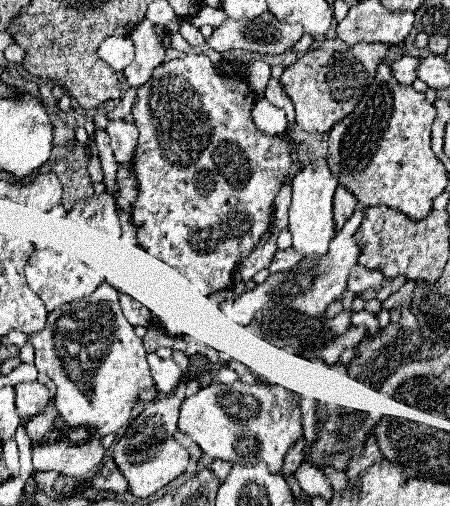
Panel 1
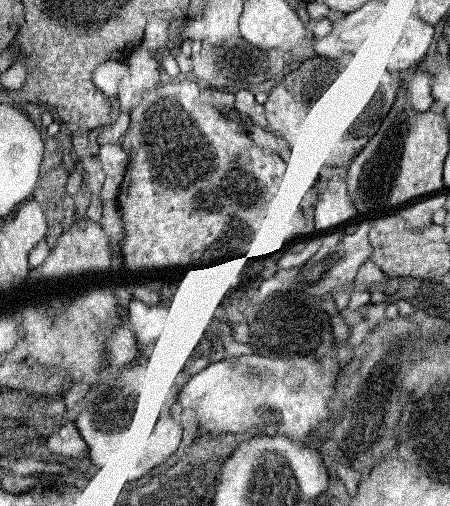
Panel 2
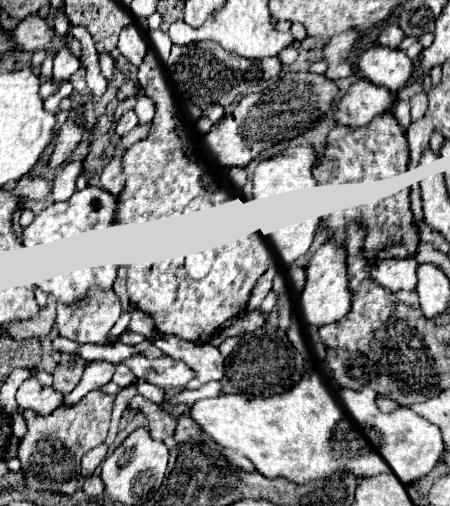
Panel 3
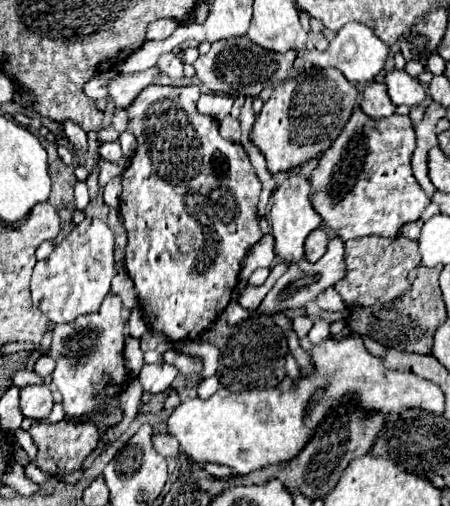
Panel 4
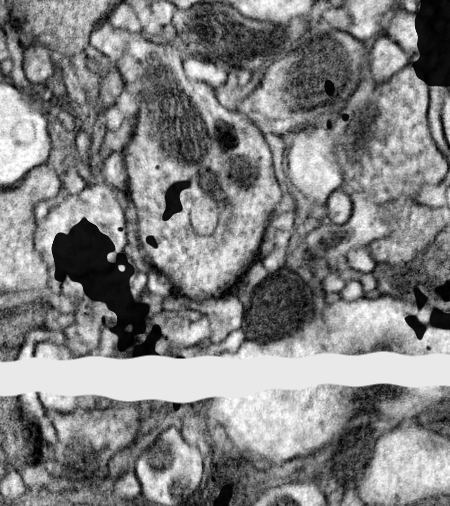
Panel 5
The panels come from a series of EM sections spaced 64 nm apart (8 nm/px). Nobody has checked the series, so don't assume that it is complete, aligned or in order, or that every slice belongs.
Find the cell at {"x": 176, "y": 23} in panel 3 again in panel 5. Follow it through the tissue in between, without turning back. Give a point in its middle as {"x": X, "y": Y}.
{"x": 184, "y": 0}

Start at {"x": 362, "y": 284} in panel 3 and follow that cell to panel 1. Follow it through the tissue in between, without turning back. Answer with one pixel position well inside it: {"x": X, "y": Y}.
{"x": 420, "y": 249}

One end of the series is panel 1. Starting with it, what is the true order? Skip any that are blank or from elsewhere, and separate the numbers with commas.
1, 2, 4, 5, 3

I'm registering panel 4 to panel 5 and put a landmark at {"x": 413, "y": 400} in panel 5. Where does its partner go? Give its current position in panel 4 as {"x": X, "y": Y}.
{"x": 384, "y": 418}

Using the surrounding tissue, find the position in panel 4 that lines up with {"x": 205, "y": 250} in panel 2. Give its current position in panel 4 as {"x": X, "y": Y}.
{"x": 192, "y": 261}

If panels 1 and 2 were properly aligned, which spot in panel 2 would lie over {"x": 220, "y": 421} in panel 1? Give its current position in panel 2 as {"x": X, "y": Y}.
{"x": 228, "y": 396}

